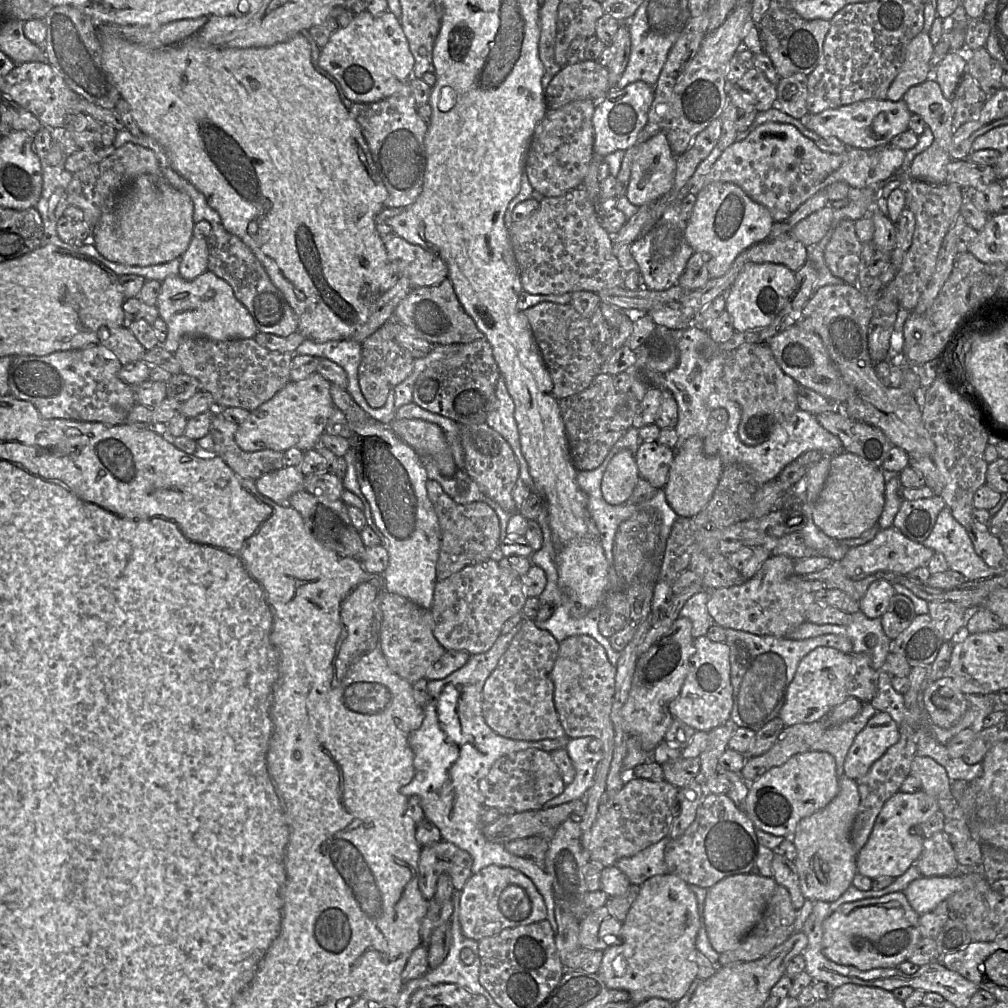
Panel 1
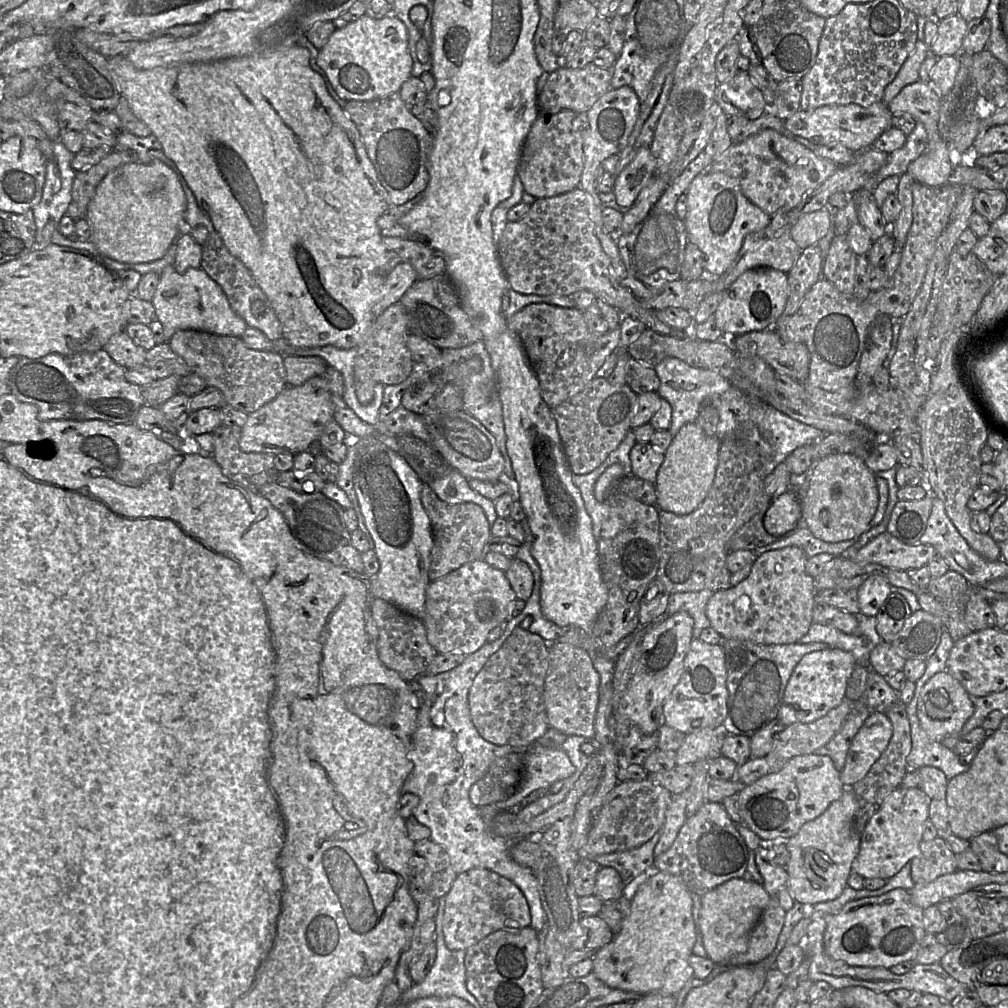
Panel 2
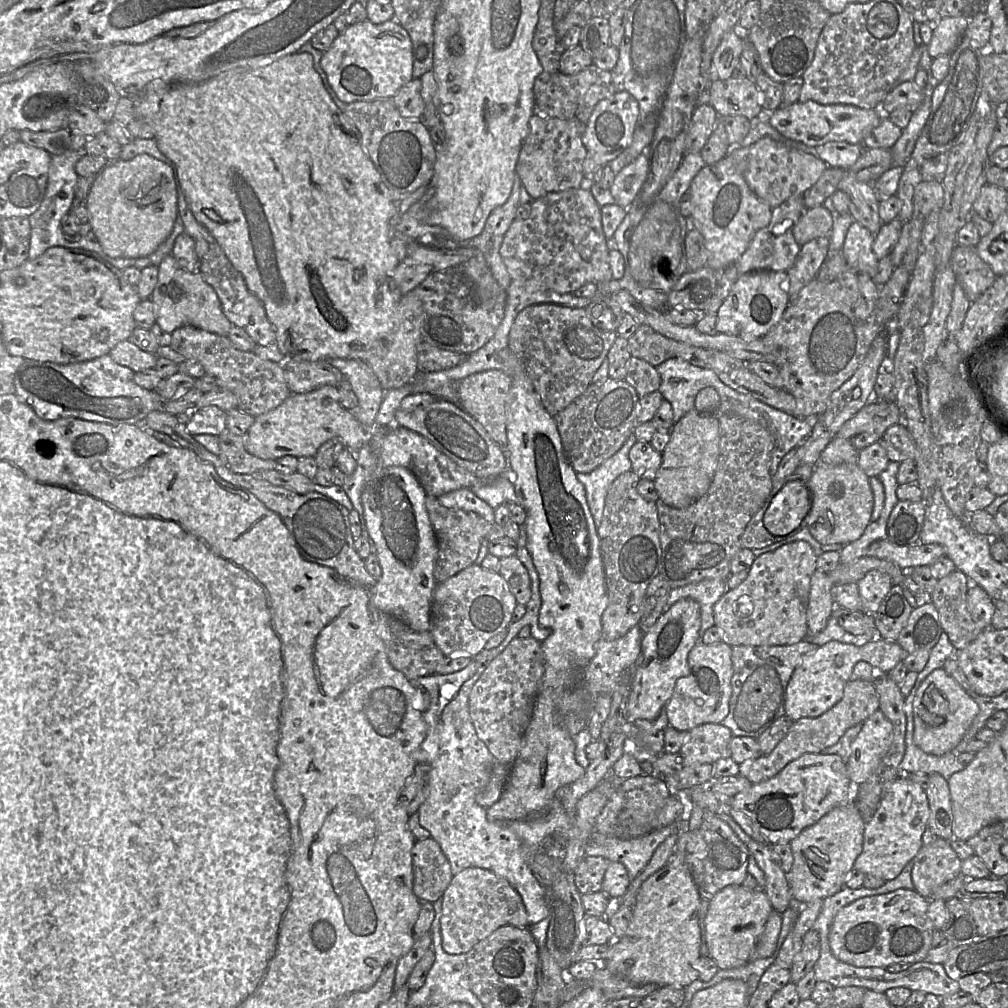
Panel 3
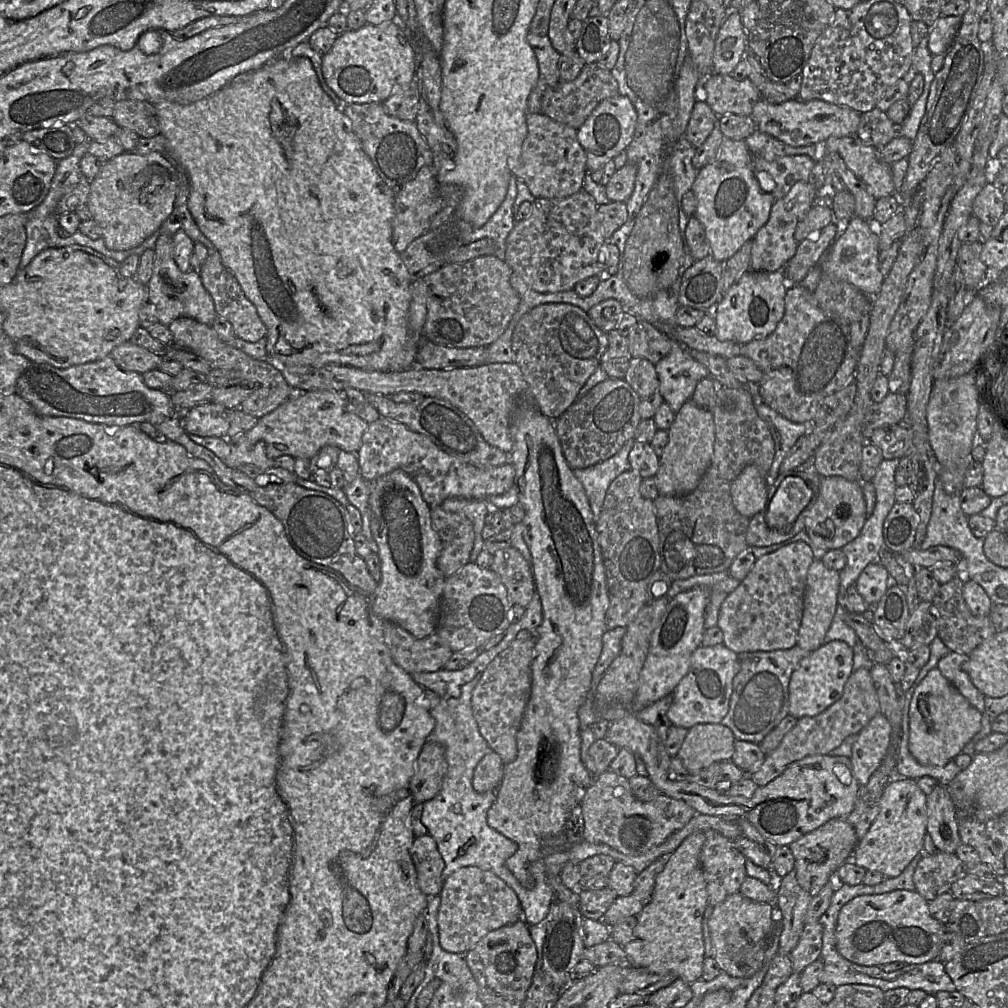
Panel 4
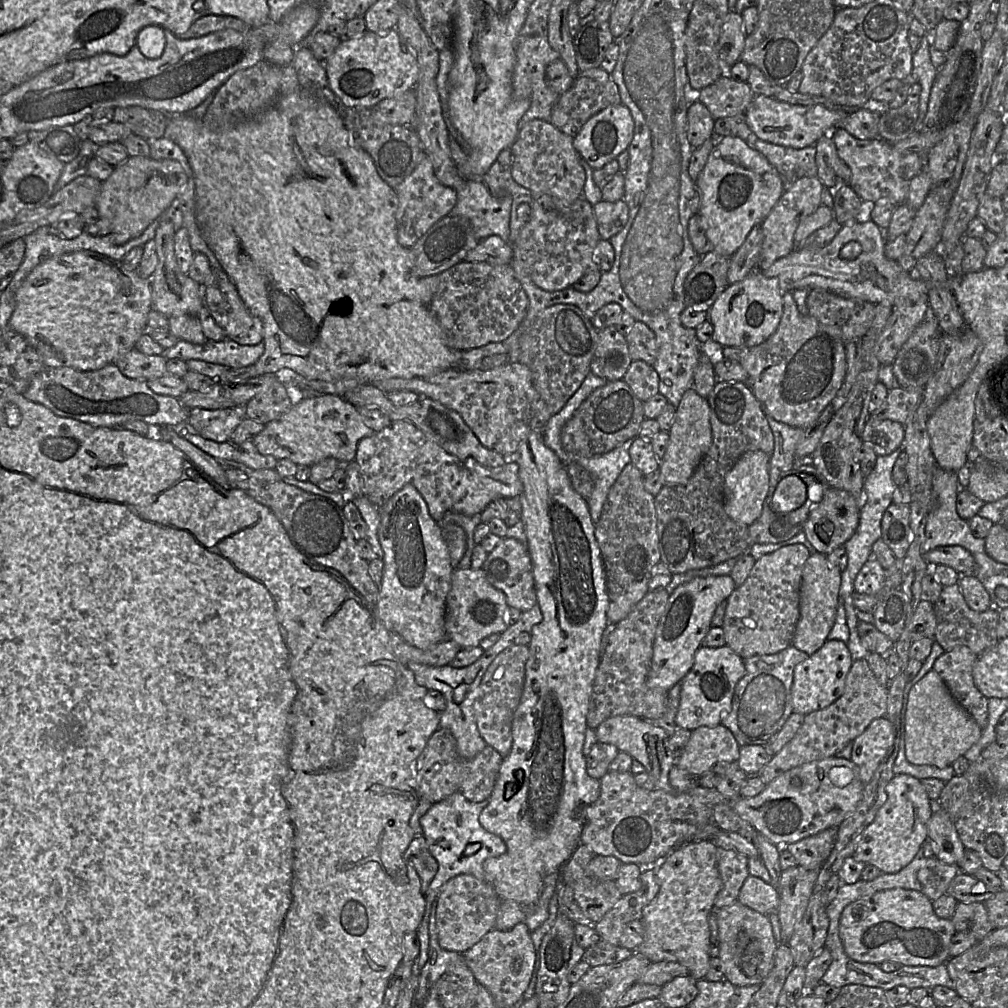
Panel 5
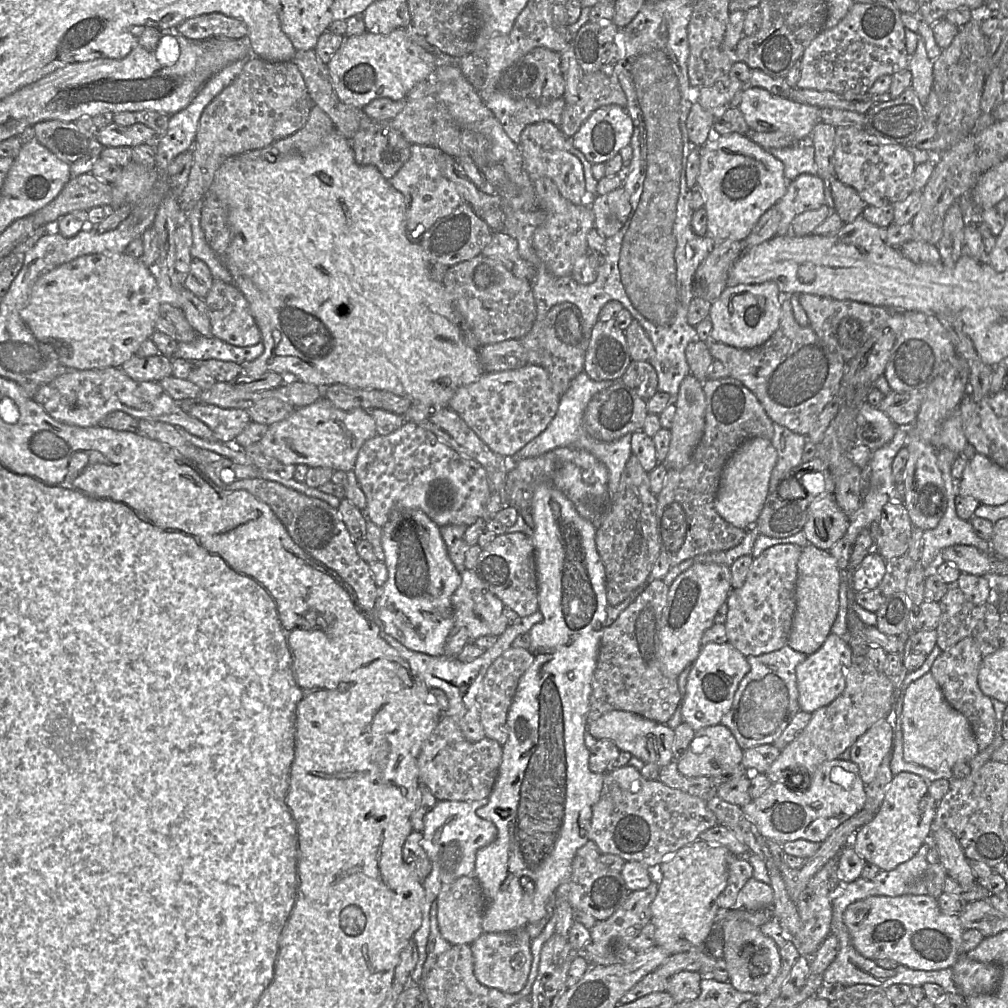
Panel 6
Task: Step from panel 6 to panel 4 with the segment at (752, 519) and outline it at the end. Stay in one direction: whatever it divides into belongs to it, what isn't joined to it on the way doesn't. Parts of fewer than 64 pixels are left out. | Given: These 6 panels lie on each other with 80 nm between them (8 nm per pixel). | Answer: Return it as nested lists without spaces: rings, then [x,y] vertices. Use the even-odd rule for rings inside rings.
[[[754,465],[746,466],[730,487],[734,507],[741,515],[750,519],[764,508],[767,493],[766,478]]]

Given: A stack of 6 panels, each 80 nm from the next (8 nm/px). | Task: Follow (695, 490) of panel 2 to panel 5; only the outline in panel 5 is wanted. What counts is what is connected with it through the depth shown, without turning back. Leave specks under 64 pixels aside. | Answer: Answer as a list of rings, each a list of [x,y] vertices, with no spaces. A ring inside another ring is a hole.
[[[693,388],[686,390],[676,407],[668,434],[669,442],[659,462],[662,483],[663,485],[685,484],[694,473],[712,442],[708,400],[701,397]]]

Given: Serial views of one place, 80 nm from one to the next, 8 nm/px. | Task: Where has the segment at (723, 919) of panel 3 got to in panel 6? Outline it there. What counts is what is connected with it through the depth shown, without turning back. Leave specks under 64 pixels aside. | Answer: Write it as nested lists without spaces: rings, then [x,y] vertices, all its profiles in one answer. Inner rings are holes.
[[[722,920],[723,959],[729,974],[729,983],[740,992],[755,995],[764,992],[780,970],[779,946],[764,935],[759,927],[742,920]]]

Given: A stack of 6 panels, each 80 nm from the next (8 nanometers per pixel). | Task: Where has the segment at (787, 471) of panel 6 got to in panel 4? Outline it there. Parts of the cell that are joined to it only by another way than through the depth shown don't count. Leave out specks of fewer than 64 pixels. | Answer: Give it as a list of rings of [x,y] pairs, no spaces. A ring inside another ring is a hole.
[[[764,403],[756,405],[758,415],[766,422],[775,443],[775,455],[766,476],[770,489],[777,484],[780,466],[797,440],[810,430],[810,424],[792,422]]]

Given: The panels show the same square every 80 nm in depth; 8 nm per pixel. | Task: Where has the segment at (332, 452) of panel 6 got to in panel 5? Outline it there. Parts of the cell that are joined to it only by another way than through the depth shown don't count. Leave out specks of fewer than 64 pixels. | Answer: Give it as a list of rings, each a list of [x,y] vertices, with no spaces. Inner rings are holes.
[[[319,394],[296,398],[293,406],[276,420],[265,424],[264,429],[251,440],[262,455],[271,455],[277,460],[289,459],[296,465],[303,464],[308,467],[325,458],[335,458],[341,464],[353,461],[356,457],[359,441],[375,433],[368,427],[357,408],[347,402],[342,396],[333,394]]]

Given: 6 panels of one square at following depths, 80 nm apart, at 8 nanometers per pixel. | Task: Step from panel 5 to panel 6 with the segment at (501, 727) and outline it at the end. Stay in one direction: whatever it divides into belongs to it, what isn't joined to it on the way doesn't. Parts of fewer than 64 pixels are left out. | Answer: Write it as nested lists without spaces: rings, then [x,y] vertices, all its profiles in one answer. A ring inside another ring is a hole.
[[[512,646],[492,663],[484,677],[482,690],[477,697],[481,725],[485,736],[497,741],[501,746],[508,739],[507,715],[519,681],[532,663],[533,656],[529,650]]]

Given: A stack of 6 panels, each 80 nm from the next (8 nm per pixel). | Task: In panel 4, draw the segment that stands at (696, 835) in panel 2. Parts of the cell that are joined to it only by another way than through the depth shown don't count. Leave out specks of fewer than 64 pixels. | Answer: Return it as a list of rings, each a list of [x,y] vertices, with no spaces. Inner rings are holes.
[[[714,830],[704,832],[706,841],[700,863],[706,881],[708,905],[715,907],[732,894],[740,892],[747,877],[746,857],[735,842]]]

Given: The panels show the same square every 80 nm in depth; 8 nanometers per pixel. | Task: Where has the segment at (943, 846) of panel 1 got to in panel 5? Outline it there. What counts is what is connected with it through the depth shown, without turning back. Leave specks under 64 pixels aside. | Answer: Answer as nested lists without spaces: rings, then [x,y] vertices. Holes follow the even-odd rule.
[[[937,857],[926,858],[924,866],[917,873],[921,892],[934,901],[947,893],[949,884],[961,872],[959,865],[946,864]]]

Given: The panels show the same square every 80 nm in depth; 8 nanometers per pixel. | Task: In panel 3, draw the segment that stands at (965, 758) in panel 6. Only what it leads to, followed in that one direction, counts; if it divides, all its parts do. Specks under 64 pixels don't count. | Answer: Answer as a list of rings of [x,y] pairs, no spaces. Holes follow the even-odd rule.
[[[943,668],[932,671],[921,683],[913,701],[913,742],[927,754],[941,756],[958,745],[973,720],[979,706]]]

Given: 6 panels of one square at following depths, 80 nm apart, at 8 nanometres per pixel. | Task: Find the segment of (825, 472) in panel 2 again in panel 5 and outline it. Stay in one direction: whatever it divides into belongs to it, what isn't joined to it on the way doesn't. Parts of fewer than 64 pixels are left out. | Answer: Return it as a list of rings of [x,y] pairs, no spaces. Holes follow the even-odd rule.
[[[829,486],[825,489],[821,500],[810,509],[803,531],[815,550],[827,555],[843,546],[852,537],[859,524],[859,515],[859,502],[853,495]]]

